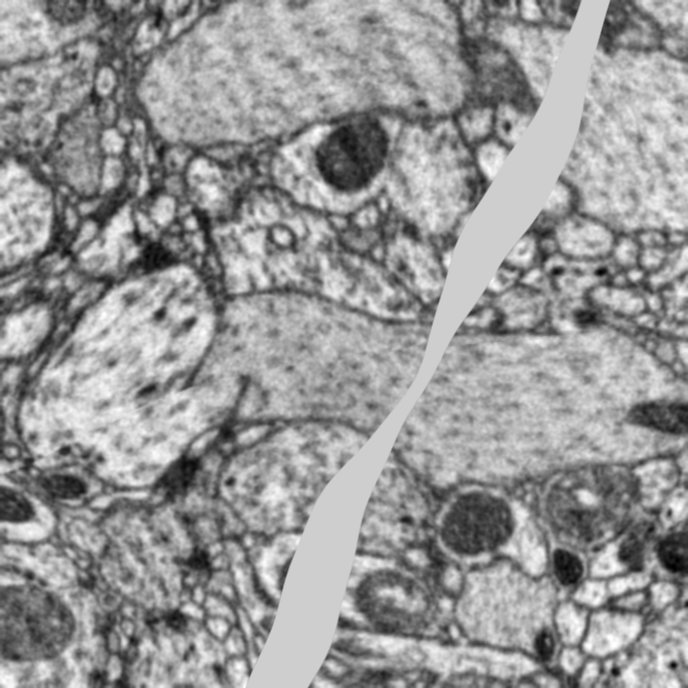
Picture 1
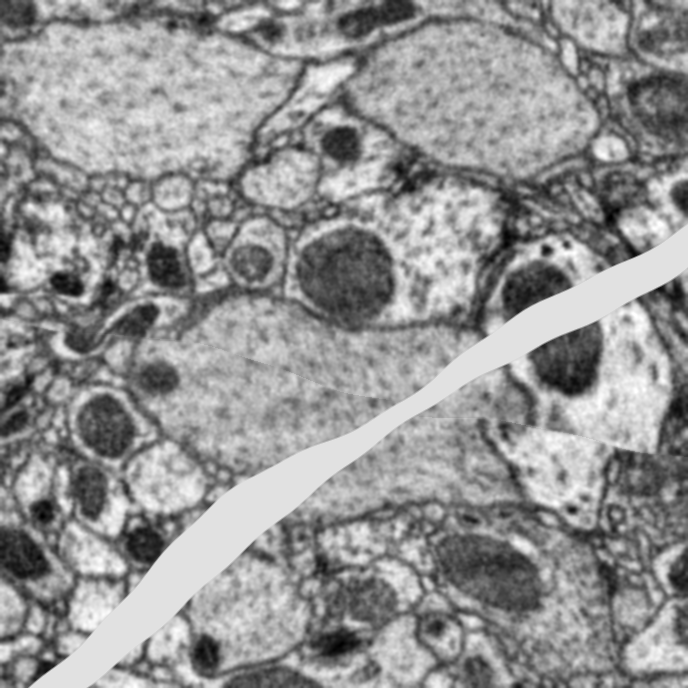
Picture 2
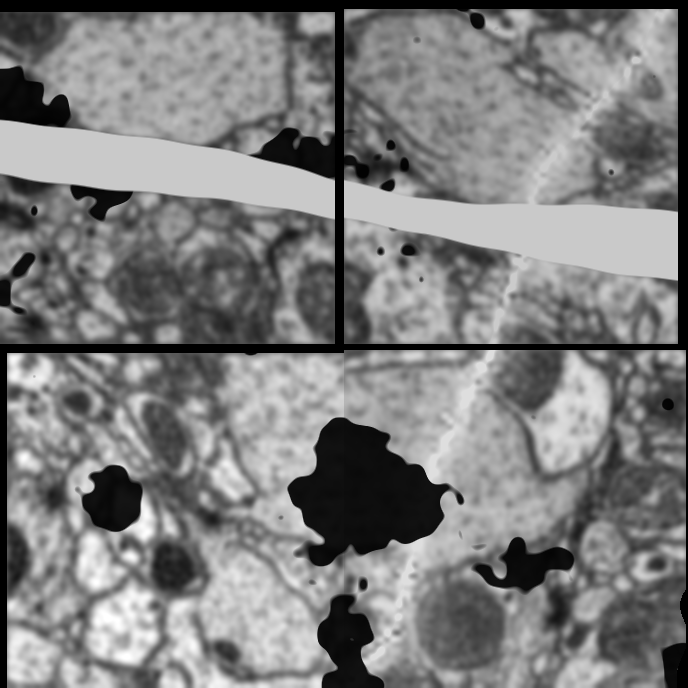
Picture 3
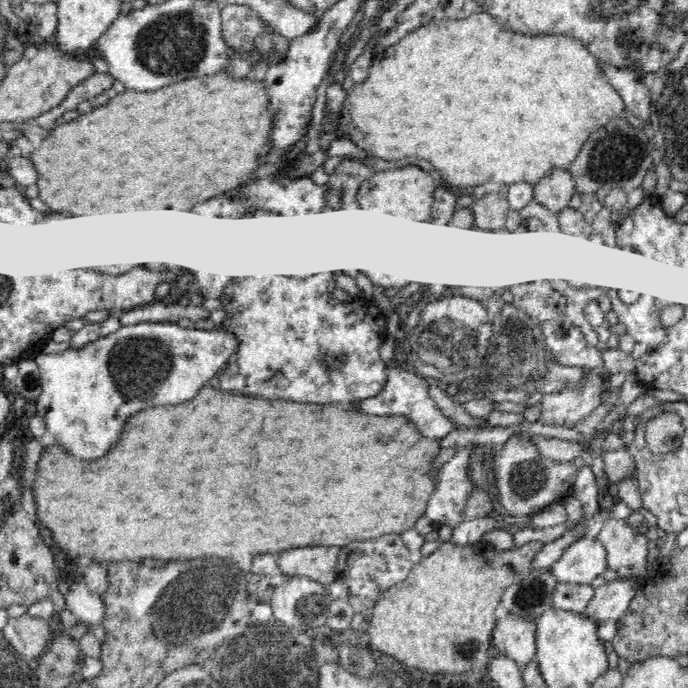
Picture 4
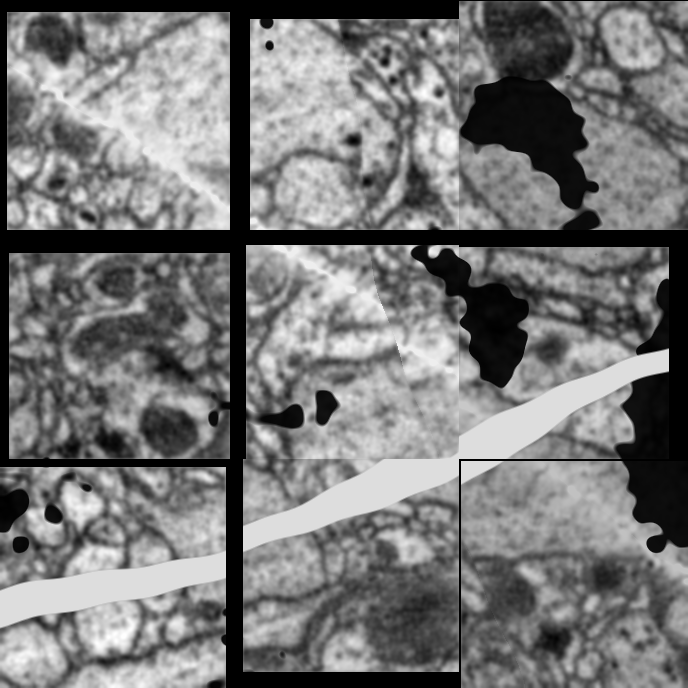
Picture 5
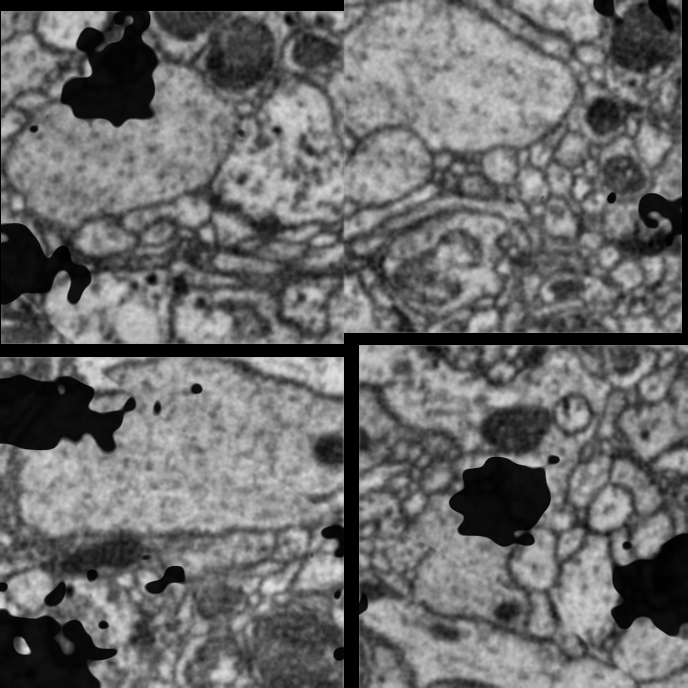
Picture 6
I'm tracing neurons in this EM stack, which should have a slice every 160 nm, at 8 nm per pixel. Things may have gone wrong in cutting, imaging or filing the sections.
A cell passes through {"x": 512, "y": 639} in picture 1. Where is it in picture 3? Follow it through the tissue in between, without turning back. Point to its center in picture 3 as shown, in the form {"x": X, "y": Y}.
{"x": 255, "y": 623}

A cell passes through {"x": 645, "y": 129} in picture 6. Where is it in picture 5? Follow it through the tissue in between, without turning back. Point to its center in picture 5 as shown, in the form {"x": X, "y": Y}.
{"x": 23, "y": 160}

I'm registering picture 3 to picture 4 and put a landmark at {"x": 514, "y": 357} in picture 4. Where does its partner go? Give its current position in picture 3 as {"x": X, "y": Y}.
{"x": 148, "y": 297}

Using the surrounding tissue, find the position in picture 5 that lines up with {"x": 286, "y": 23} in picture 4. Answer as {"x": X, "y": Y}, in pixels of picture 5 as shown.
{"x": 441, "y": 50}

